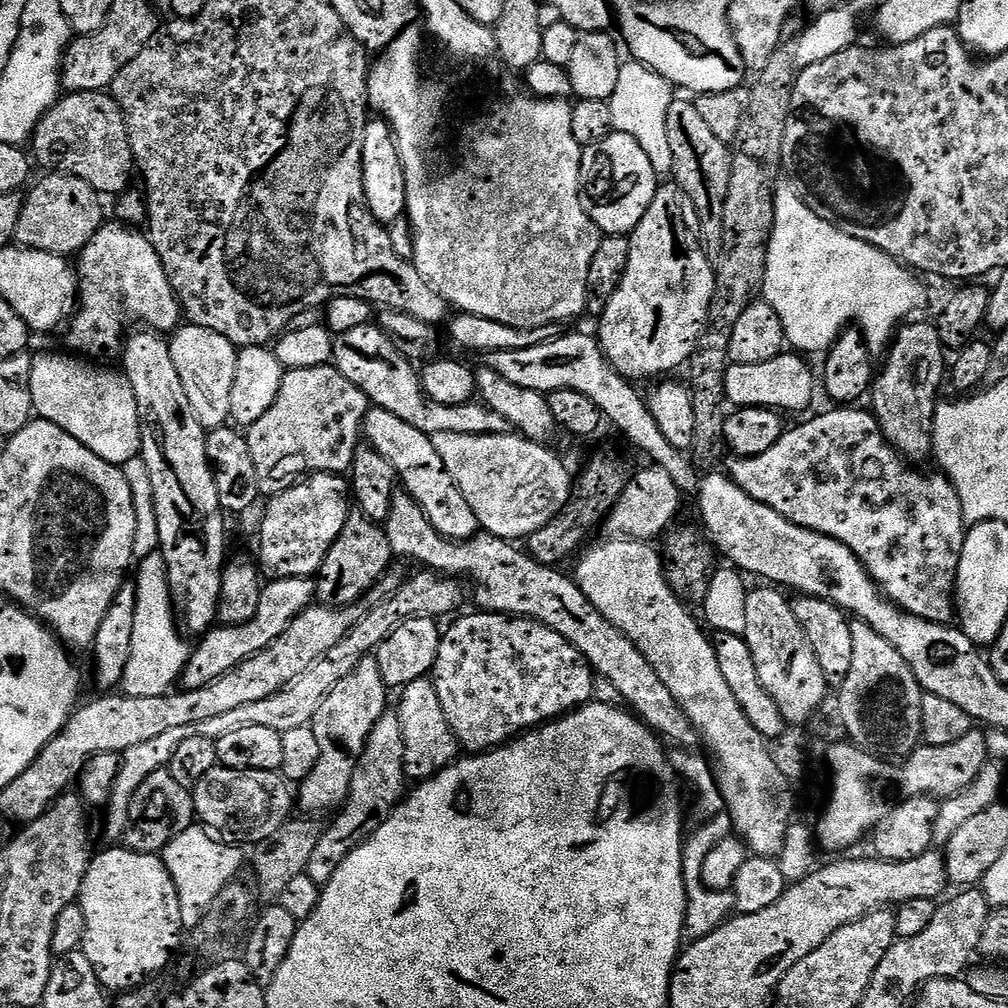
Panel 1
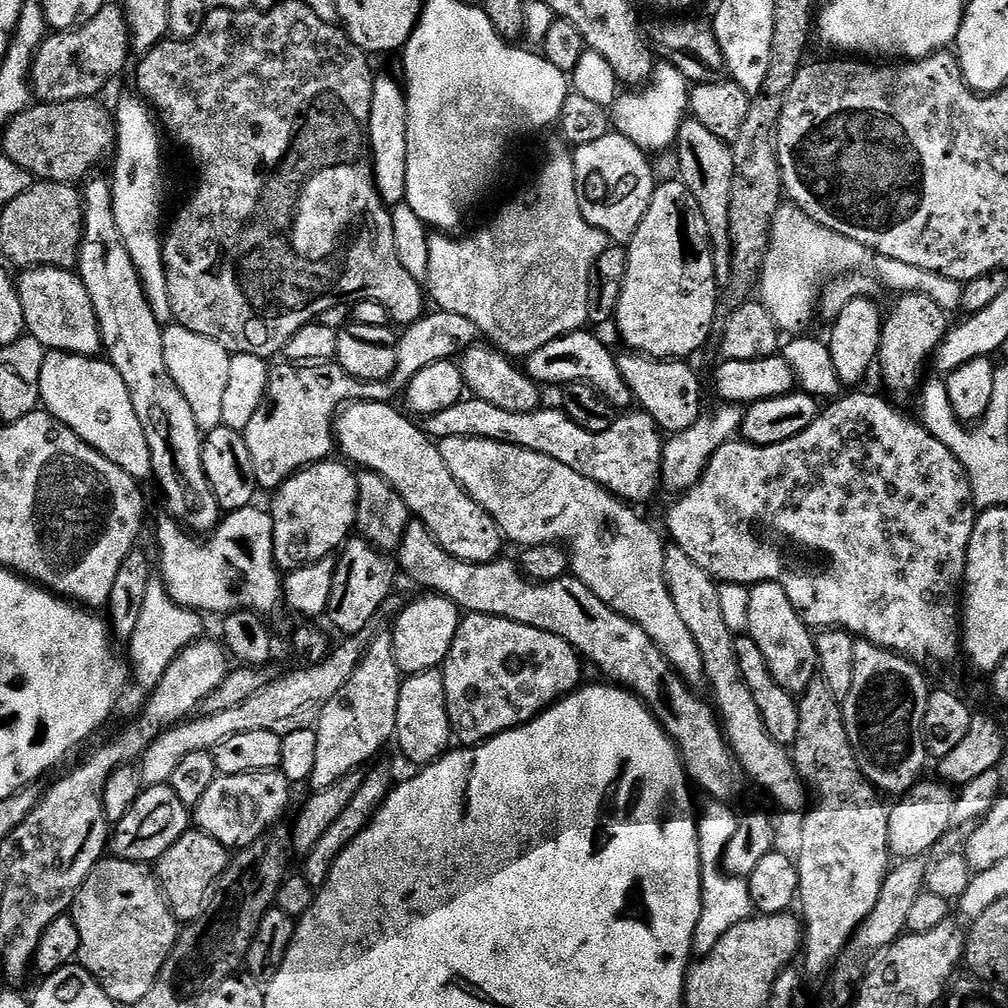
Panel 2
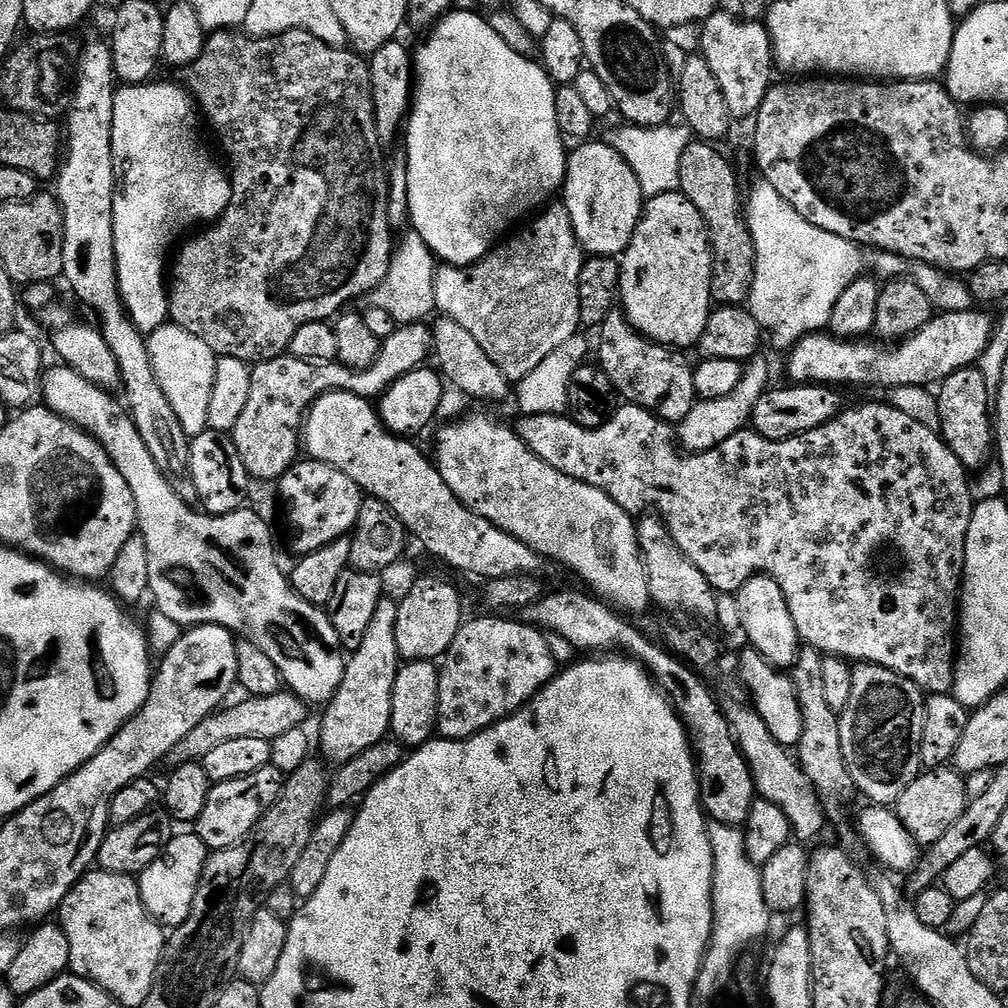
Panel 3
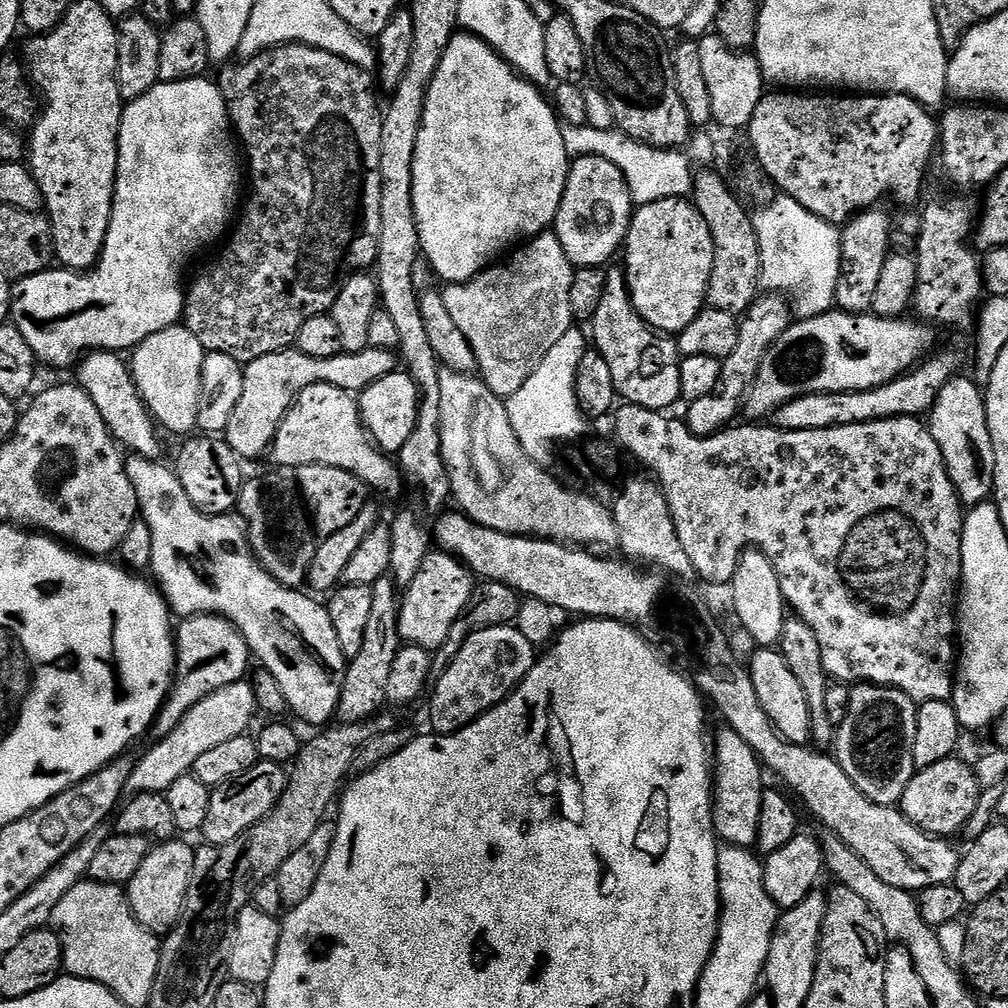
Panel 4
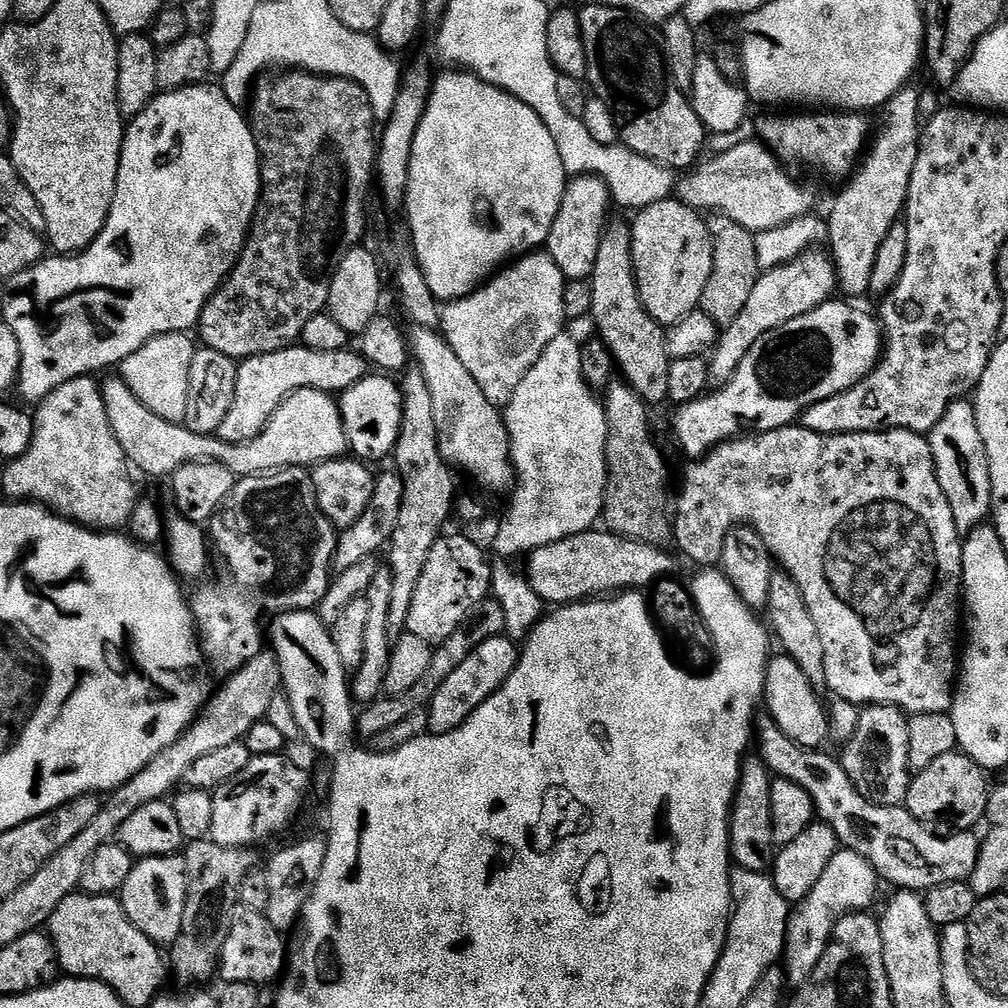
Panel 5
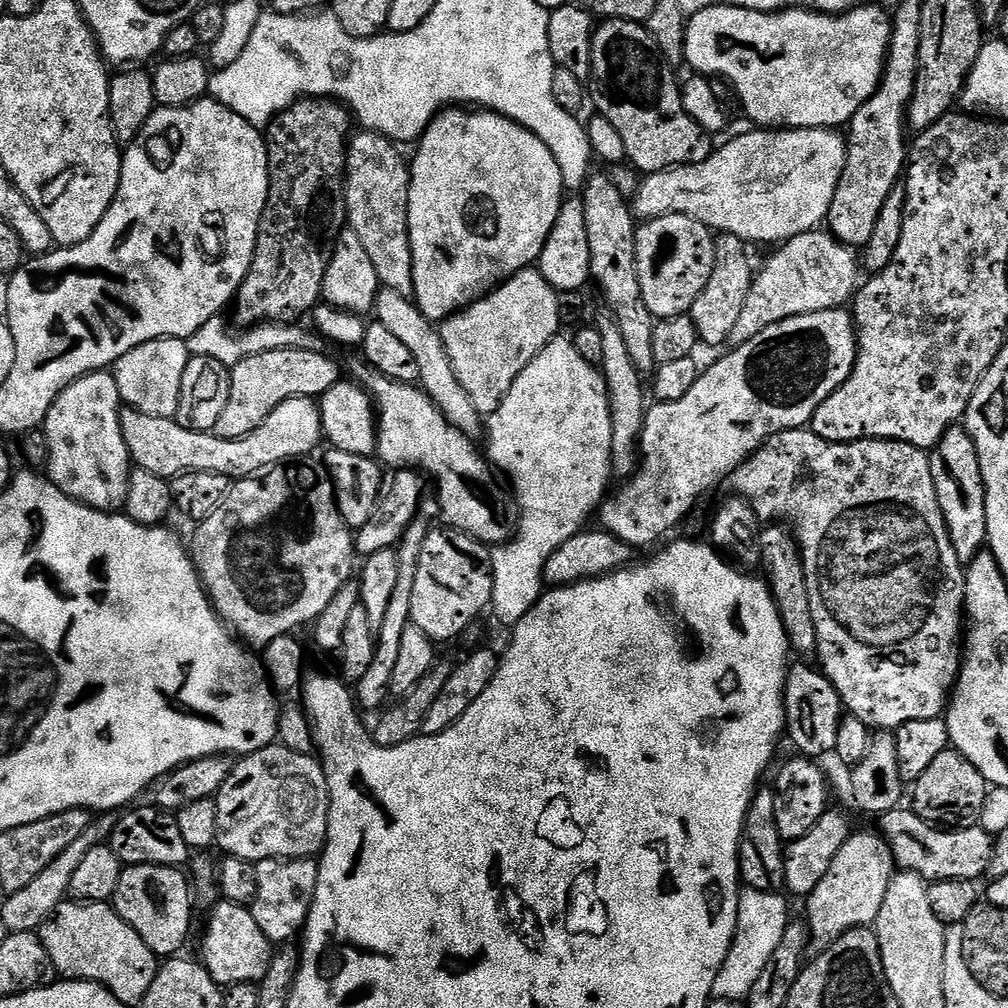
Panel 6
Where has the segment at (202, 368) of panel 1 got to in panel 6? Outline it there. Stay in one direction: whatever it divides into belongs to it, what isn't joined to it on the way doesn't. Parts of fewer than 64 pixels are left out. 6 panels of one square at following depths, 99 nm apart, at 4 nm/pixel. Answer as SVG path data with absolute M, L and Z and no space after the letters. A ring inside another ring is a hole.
M171 338L151 340L122 354L114 365L121 401L142 414L150 414L150 418L173 419L178 410L178 398L182 394L182 374L186 374L189 359L187 343Z

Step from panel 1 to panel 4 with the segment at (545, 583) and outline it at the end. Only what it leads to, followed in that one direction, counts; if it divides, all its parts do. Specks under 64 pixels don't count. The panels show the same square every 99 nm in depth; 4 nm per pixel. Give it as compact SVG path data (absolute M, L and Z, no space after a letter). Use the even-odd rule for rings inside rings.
M720 726L714 736L714 803L712 805L712 829L724 844L739 848L756 848L758 826L762 818L762 798L765 769L760 759L750 750L750 745L742 742L742 737L734 734L727 726Z

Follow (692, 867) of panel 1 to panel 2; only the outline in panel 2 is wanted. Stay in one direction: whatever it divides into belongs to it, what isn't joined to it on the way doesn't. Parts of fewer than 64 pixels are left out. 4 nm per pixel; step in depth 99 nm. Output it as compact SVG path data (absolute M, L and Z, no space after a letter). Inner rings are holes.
M709 799L707 803L708 805L701 812L699 809L696 822L700 881L702 882L702 898L700 899L702 910L698 918L698 926L694 930L694 942L692 943L693 953L697 957L706 955L714 948L718 938L722 938L722 934L726 934L726 930L738 926L738 922L749 919L754 912L747 879L742 876L731 876L729 872L724 871L726 846L730 846L730 838L734 838L741 817L736 816L731 803L714 799Z

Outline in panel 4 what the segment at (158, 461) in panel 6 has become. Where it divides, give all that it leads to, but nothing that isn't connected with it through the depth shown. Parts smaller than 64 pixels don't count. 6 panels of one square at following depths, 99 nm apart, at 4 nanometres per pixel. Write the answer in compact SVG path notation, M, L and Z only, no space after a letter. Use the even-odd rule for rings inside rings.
M89 352L80 361L78 371L80 371L78 377L80 387L86 394L90 394L94 406L98 406L102 422L106 422L117 444L123 446L129 453L145 456L147 460L160 460L161 433L138 390L136 380L132 377L129 361L118 352ZM333 384L306 386L296 396L271 446L271 456L280 470L295 470L311 464L338 466L338 470L354 474L373 493L381 492L384 496L396 496L406 488L399 463L389 453L381 452L364 428L359 399Z

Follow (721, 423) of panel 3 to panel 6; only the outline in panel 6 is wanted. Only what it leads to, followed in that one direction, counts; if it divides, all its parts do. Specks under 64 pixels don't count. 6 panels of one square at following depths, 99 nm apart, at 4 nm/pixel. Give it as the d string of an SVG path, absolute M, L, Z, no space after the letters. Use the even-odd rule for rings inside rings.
M813 230L806 234L798 234L794 238L784 241L773 252L776 253L765 262L764 269L761 272L759 269L755 273L750 286L750 294L746 294L746 303L742 305L742 314L728 339L729 345L739 346L750 342L750 338L754 338L754 334L762 334L762 330L766 330L766 326L777 324L786 318L794 318L802 314L814 314L818 310L844 308L857 291L857 253L851 247L841 244L828 230Z

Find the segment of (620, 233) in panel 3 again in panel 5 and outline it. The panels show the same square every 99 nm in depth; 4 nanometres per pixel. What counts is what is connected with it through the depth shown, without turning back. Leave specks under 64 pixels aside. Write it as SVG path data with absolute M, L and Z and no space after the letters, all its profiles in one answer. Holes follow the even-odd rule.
M578 176L569 179L562 194L562 206L558 206L558 218L550 226L546 251L558 262L565 281L588 280L594 270L594 258L598 258L598 246L609 223L608 207L613 207L612 193L606 182L596 176Z

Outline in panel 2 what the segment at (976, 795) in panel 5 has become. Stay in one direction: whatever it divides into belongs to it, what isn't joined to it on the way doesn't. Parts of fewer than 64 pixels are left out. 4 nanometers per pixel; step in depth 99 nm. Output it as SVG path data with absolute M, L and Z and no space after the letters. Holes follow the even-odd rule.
M918 782L899 797L896 805L888 808L888 850L900 860L927 857L940 839L953 827L952 815L956 796L947 783L924 784Z

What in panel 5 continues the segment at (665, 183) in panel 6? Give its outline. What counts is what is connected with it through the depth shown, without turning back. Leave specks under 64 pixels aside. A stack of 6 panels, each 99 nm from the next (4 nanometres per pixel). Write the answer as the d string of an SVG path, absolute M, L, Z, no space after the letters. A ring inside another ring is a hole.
M744 140L741 144L726 149L721 156L714 157L709 164L701 163L695 170L689 171L685 175L689 176L685 180L679 181L678 199L683 204L703 210L705 213L734 218L734 222L738 222L738 226L746 226L746 230L750 230L754 234L774 230L800 216L809 215L813 211L811 194L798 181L792 180L791 174L788 173L791 171L776 159L769 148L764 147L763 143L753 140Z

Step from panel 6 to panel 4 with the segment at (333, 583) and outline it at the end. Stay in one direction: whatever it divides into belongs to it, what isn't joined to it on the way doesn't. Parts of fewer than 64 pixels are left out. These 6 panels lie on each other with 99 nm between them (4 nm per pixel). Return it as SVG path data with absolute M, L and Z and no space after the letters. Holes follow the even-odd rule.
M276 475L280 476L260 476L257 480L245 479L238 505L238 516L248 533L248 542L252 545L253 552L256 553L256 559L263 564L266 571L287 588L300 590L307 585L308 571L310 564L314 562L318 536L313 529L304 498L300 495L300 485L295 479L288 477L287 480L284 477L287 475ZM190 616L179 621L174 632L176 641L176 677L172 682L164 707L156 716L154 732L157 737L164 737L182 722L182 718L202 698L210 698L214 690L230 686L249 675L248 660L250 653L248 643L229 620L222 616Z

